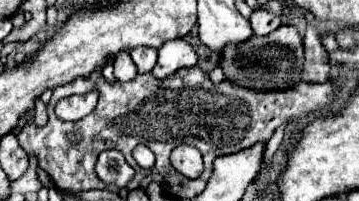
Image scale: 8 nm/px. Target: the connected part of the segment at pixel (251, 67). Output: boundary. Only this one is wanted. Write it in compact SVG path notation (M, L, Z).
M281 25L275 33L267 37L253 35L247 43L239 43L239 47L225 47L219 59L219 67L225 77L239 87L255 89L255 91L287 91L295 83L301 83L303 71L303 37L291 25Z

